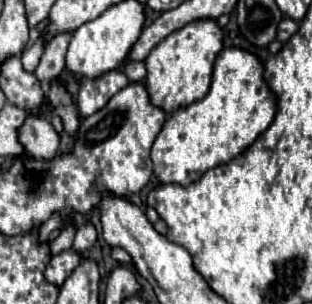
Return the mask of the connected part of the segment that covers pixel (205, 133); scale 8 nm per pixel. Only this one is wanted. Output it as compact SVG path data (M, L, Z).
M222 49L208 95L184 109L174 111L152 145L154 175L160 183L190 185L208 169L240 157L272 123L276 99L262 77L260 61L242 49Z

